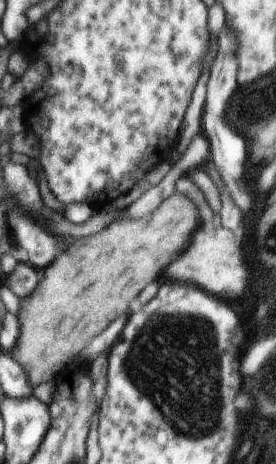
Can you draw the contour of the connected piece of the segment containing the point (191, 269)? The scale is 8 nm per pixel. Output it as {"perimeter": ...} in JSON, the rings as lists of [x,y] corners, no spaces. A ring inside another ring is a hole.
{"perimeter":[[[204,225],[198,228],[198,233],[193,233],[190,249],[186,249],[186,253],[182,253],[182,257],[178,257],[178,261],[174,261],[174,265],[170,265],[170,269],[166,269],[164,275],[172,281],[202,286],[202,289],[214,293],[215,296],[228,298],[232,295],[242,295],[250,271],[246,265],[246,253],[242,249],[241,237],[224,226]]]}

